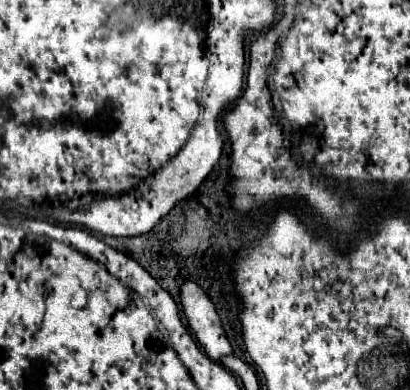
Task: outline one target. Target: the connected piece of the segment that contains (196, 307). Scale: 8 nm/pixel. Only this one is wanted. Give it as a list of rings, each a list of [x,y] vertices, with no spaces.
[[[186,281],[180,287],[180,299],[186,321],[208,357],[218,361],[222,355],[232,355],[232,347],[224,335],[220,317],[208,295],[194,281]]]

